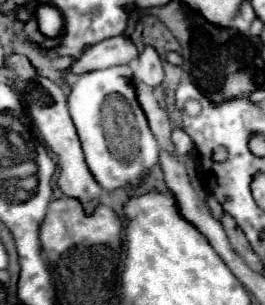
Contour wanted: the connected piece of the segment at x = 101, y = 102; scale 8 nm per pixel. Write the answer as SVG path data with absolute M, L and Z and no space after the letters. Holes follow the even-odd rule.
M114 66L108 70L82 74L76 78L72 92L68 96L68 110L78 130L86 164L94 180L106 192L112 192L116 188L126 188L126 186L138 186L158 164L160 146L148 128L144 112L136 102L136 94L130 78L132 78L132 70L128 66ZM138 136L140 136L140 146L138 146Z

